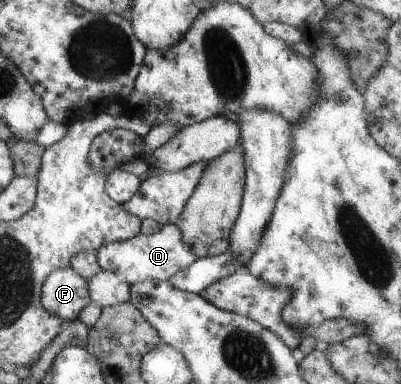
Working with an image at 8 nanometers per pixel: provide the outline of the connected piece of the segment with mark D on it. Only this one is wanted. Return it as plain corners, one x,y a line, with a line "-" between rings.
167,223
153,234
139,233
129,240
106,244
98,250
96,255
101,269
114,272
130,285
143,282
145,279
167,281
198,258
184,243
183,235
175,223

